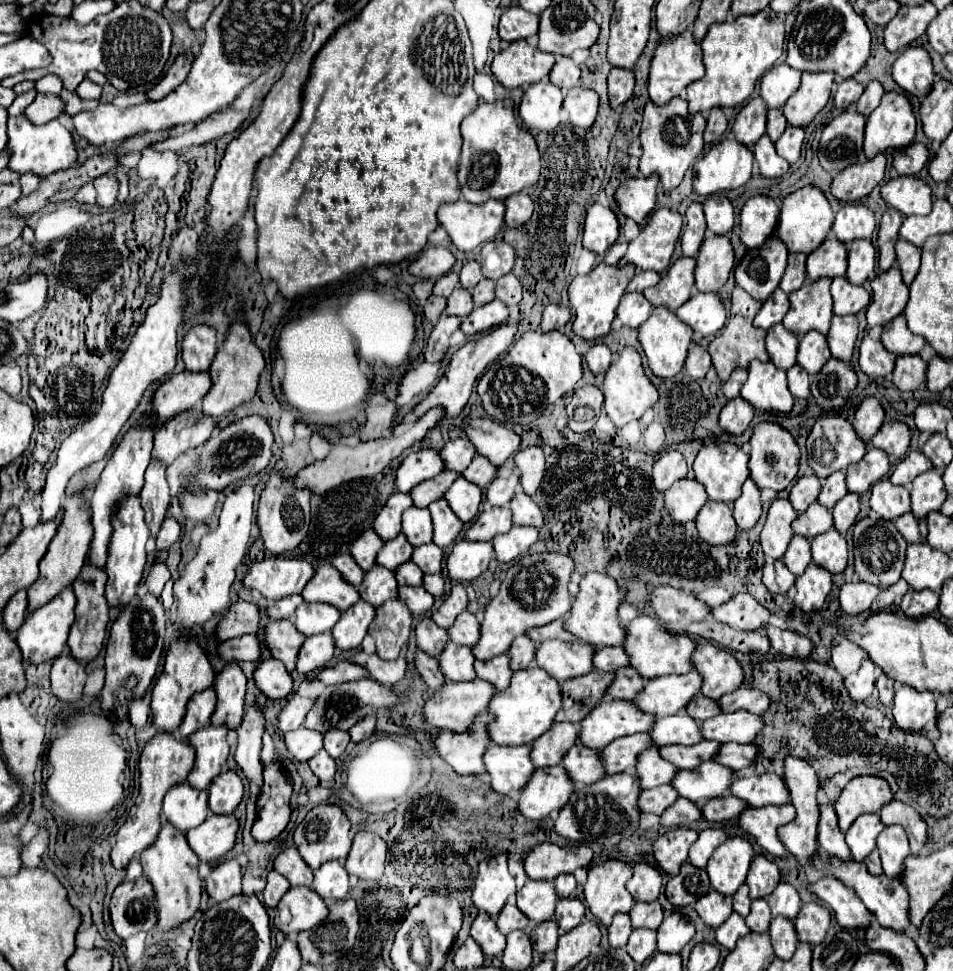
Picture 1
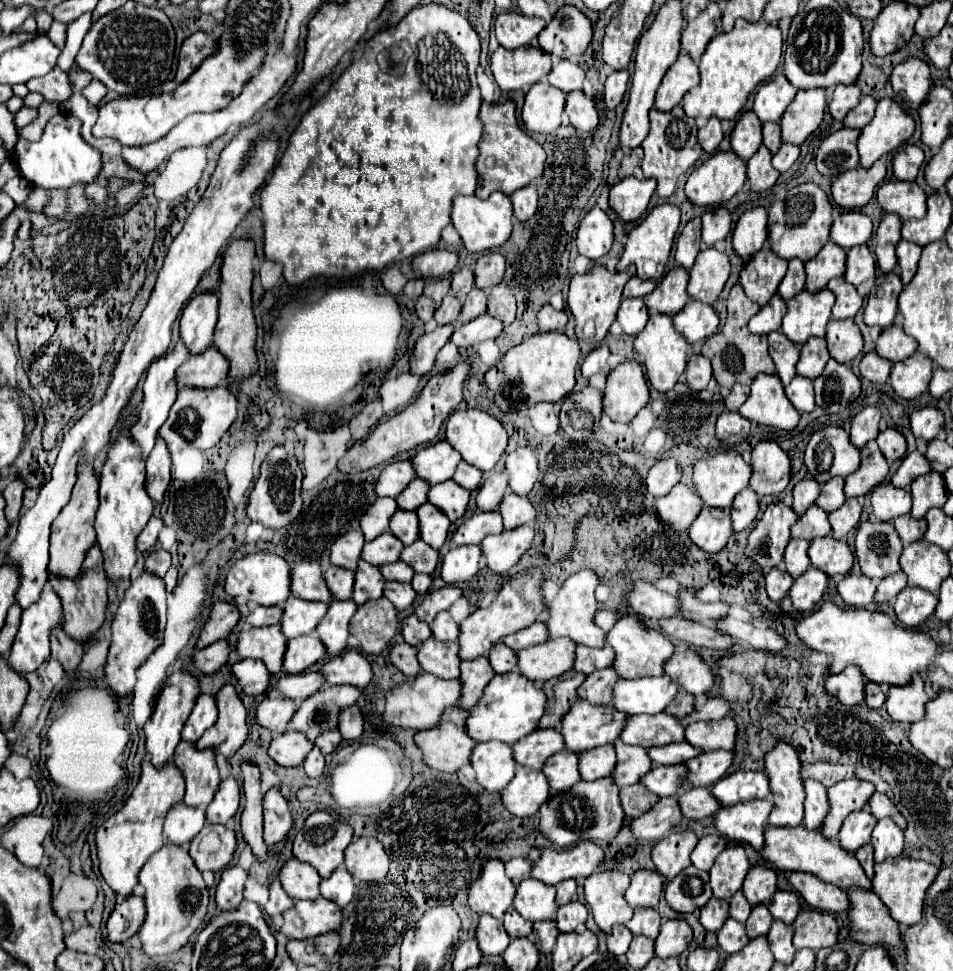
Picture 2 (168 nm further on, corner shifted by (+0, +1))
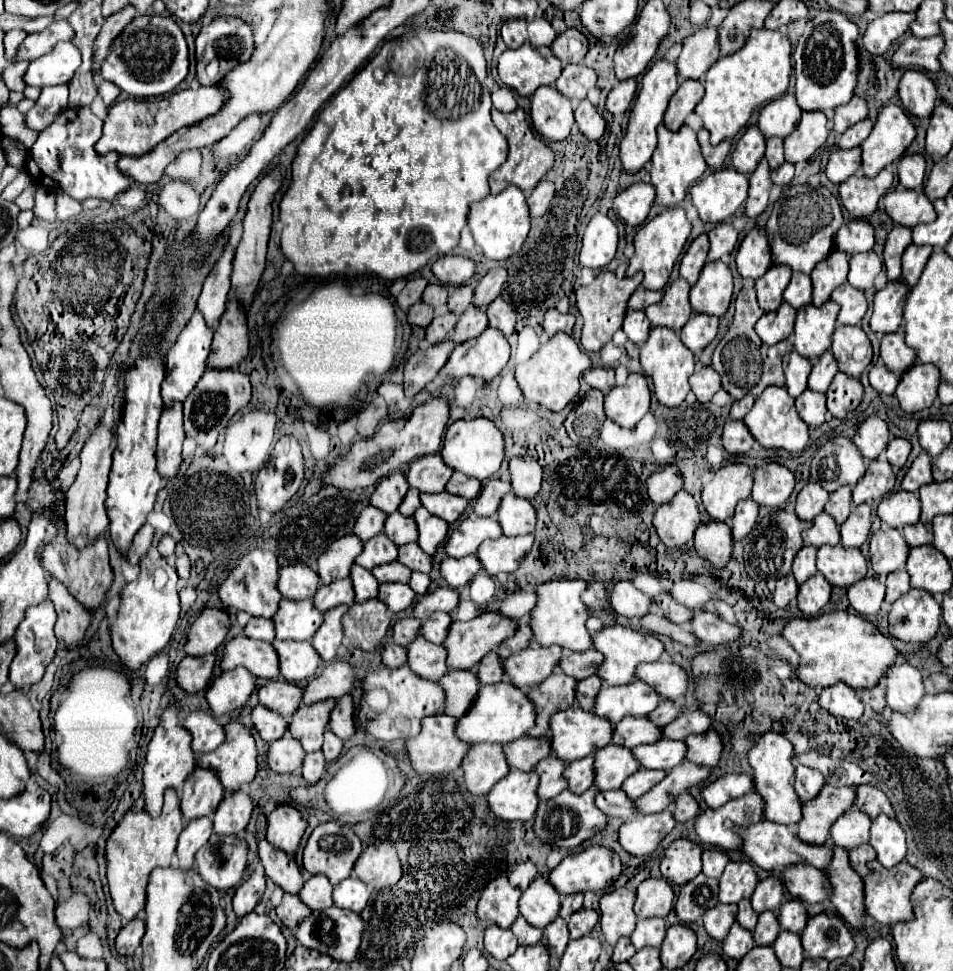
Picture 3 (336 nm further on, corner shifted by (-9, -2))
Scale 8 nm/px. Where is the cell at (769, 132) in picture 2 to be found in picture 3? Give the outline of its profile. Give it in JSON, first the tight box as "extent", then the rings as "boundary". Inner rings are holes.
{"extent":[765,137,785,169],"boundary":[[[773,137],[773,139],[767,139],[767,151],[765,151],[765,159],[769,163],[769,169],[777,169],[785,163],[785,157],[783,157],[783,141],[779,137]]]}

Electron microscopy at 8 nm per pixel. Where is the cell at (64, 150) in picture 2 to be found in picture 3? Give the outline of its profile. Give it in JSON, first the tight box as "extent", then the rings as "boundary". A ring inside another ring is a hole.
{"extent":[27,107,131,201],"boundary":[[[89,107],[81,109],[65,109],[57,115],[57,119],[39,133],[39,139],[35,141],[29,159],[27,159],[27,171],[33,179],[33,183],[43,185],[53,191],[61,191],[71,195],[77,201],[97,197],[101,201],[113,201],[119,193],[127,191],[131,185],[131,179],[127,179],[117,169],[117,153],[97,155],[93,145],[101,137],[103,121],[91,113]]]}

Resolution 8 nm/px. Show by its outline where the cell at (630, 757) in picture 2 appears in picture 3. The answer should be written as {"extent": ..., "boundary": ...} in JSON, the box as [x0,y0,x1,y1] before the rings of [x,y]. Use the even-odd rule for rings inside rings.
{"extent":[595,745,637,789],"boundary":[[[605,745],[605,749],[597,749],[595,757],[595,787],[605,789],[619,789],[621,783],[637,771],[637,761],[629,749],[619,745]]]}

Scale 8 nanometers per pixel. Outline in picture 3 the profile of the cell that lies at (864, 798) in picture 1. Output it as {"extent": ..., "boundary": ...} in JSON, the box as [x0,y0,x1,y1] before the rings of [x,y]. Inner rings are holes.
{"extent":[797,785,853,845],"boundary":[[[823,785],[821,793],[813,801],[801,801],[803,817],[797,823],[797,837],[809,841],[809,845],[823,845],[831,825],[841,817],[849,807],[853,807],[853,787],[829,787]]]}

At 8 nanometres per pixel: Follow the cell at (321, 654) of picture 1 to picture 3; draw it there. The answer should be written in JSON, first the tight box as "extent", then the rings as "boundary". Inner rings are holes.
{"extent":[271,639,321,683],"boundary":[[[275,639],[271,645],[279,657],[279,671],[285,681],[291,681],[291,683],[305,681],[317,671],[321,663],[313,645],[307,641],[297,643],[297,641],[277,641]]]}

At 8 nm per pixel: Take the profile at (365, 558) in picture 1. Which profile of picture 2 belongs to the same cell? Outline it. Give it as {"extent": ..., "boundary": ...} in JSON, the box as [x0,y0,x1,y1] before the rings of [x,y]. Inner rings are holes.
{"extent":[330,530,364,570],"boundary":[[[350,530],[348,534],[340,536],[330,550],[330,562],[348,570],[356,570],[356,564],[360,562],[360,554],[364,548],[364,534],[360,530]]]}

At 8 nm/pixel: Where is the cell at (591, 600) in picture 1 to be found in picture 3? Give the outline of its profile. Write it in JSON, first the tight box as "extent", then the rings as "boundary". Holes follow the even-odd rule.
{"extent":[531,579,593,651],"boundary":[[[561,579],[561,581],[547,581],[535,587],[537,605],[531,611],[531,629],[533,641],[541,647],[561,645],[567,651],[587,651],[593,647],[591,635],[585,629],[585,621],[589,617],[585,605],[581,603],[581,593],[587,589],[587,583],[581,579]]]}

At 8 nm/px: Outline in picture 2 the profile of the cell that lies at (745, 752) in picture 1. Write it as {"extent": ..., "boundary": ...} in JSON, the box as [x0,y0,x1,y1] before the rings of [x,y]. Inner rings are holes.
{"extent":[688,750,734,788],"boundary":[[[714,750],[714,752],[704,752],[696,758],[692,758],[688,766],[688,786],[706,786],[710,788],[716,784],[720,778],[728,774],[728,768],[732,766],[734,760],[734,750]]]}

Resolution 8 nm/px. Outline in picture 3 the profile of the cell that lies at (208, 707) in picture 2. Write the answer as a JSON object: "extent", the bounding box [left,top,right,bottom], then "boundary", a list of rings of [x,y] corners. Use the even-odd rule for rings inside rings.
{"extent":[183,711,225,753],"boundary":[[[195,711],[189,713],[183,721],[183,727],[191,733],[193,737],[193,751],[195,753],[209,753],[217,749],[225,741],[223,727],[215,721],[215,717],[207,711]]]}

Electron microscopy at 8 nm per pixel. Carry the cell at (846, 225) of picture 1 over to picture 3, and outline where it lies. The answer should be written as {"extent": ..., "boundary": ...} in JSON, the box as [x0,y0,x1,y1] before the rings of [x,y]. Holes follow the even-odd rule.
{"extent":[835,219,873,255],"boundary":[[[851,219],[845,225],[841,225],[841,229],[835,235],[835,247],[849,255],[869,251],[873,245],[873,225],[867,219]]]}

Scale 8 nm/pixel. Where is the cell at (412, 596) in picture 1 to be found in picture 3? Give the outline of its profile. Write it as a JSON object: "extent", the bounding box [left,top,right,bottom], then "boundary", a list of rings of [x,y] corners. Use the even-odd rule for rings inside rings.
{"extent":[377,585,415,613],"boundary":[[[379,585],[379,593],[377,593],[377,599],[383,601],[391,613],[399,613],[399,611],[405,611],[413,599],[415,599],[415,593],[409,585]]]}

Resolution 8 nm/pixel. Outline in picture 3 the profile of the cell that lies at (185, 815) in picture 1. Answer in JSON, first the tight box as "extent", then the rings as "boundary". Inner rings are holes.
{"extent":[177,817,213,871],"boundary":[[[207,817],[189,821],[183,827],[183,831],[179,835],[179,843],[177,843],[177,857],[179,857],[181,871],[193,867],[195,853],[209,841],[211,833],[213,833],[213,825],[211,825],[211,819],[207,819]]]}

